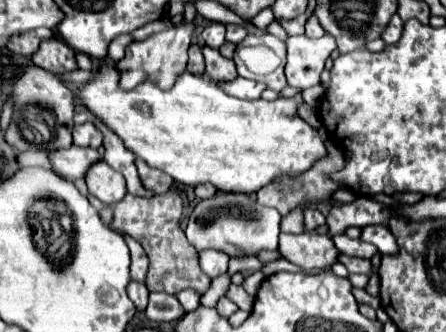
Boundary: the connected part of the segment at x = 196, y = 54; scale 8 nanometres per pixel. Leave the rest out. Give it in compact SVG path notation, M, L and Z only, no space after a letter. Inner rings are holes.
M190 45L190 59L188 59L188 67L190 73L194 75L204 75L204 57L198 45Z

